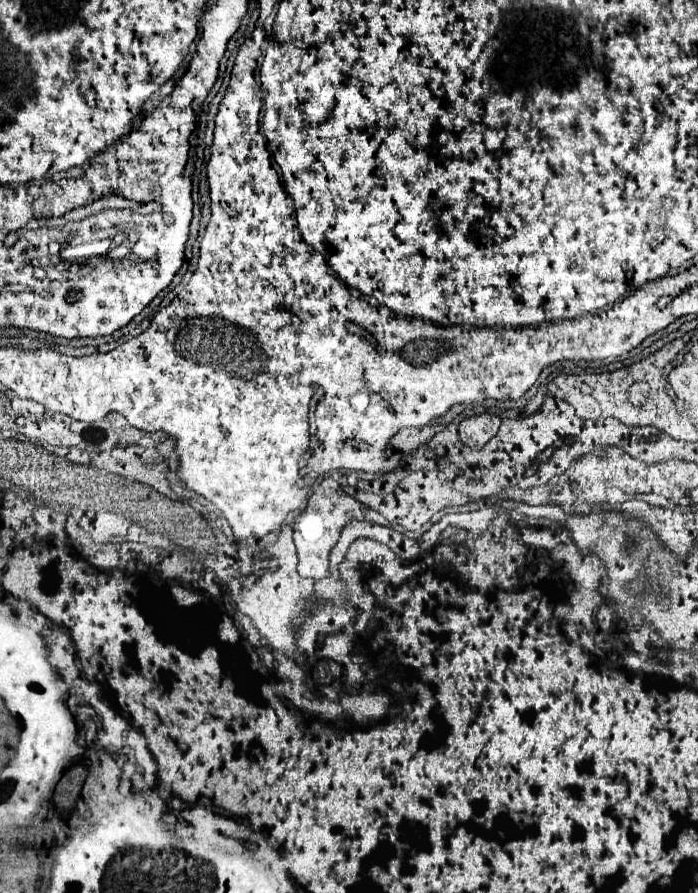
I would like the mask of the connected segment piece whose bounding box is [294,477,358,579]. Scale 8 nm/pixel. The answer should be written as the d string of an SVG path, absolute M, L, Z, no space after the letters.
M324 477L324 481L316 487L312 497L308 499L308 507L302 511L302 515L294 521L294 543L298 549L298 573L302 577L312 579L324 579L328 577L328 559L330 551L334 549L334 543L338 543L338 535L342 527L346 527L348 517L358 517L358 511L354 513L354 497L346 495L340 483L332 477Z

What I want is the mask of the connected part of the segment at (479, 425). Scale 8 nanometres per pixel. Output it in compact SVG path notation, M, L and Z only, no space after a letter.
M482 413L476 417L464 419L458 427L458 437L466 447L470 447L470 449L478 447L480 449L498 433L498 427L500 427L498 415Z

